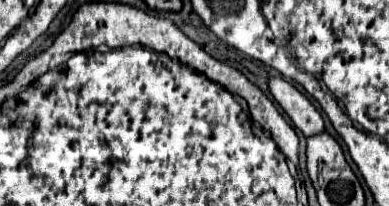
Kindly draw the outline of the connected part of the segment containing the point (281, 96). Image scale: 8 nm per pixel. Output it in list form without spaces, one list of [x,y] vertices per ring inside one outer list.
[[[270,78],[268,86],[270,86],[270,94],[274,96],[274,100],[284,108],[284,112],[290,116],[294,126],[302,130],[306,138],[318,132],[324,132],[322,114],[312,106],[312,102],[300,90],[296,90],[284,78]]]

